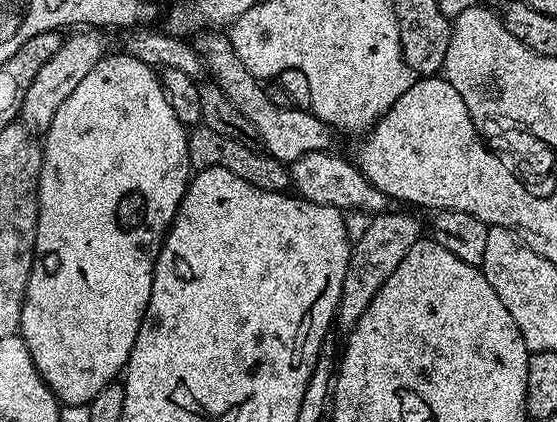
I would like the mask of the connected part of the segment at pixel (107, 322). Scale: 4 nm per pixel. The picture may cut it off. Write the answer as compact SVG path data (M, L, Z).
M124 51L110 52L91 71L87 71L83 83L63 99L63 107L55 111L55 119L51 119L51 127L43 133L43 152L41 154L41 174L39 175L39 219L35 235L35 251L33 265L29 269L29 282L25 288L25 302L21 312L21 328L19 336L25 342L27 351L39 371L39 375L47 383L47 387L57 396L62 406L88 405L103 391L103 387L122 376L125 365L129 361L131 347L135 347L135 335L139 335L139 327L143 323L143 315L147 311L147 303L151 299L153 286L153 268L165 234L173 224L179 203L189 186L191 170L187 143L189 134L187 126L179 123L175 111L171 111L171 103L163 95L161 78L154 66L143 63L129 56Z

